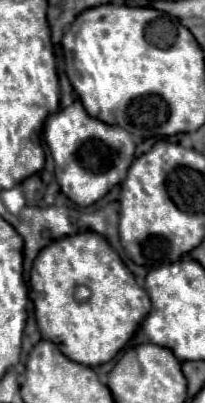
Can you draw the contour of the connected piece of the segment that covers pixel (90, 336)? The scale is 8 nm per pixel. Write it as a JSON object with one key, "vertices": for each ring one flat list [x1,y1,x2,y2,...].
{"vertices":[[95,231,69,235,47,245,33,263,30,284,37,327,43,339,53,341,65,357,87,367,111,361,140,328,145,315,151,311,151,299,147,291,137,285,135,275,123,265,121,257,111,249,107,239]]}

